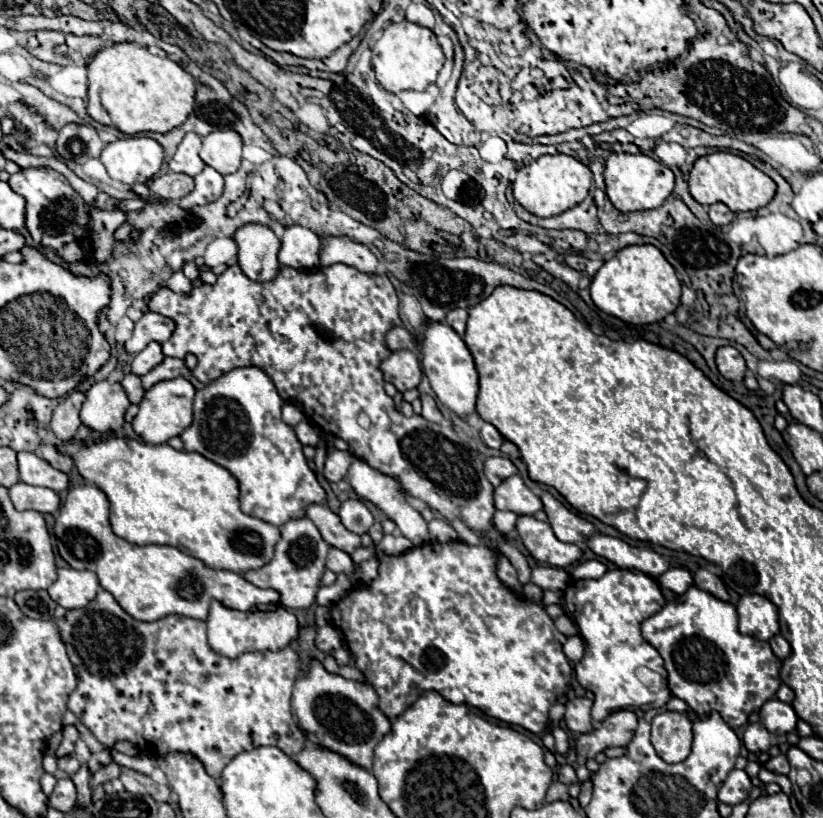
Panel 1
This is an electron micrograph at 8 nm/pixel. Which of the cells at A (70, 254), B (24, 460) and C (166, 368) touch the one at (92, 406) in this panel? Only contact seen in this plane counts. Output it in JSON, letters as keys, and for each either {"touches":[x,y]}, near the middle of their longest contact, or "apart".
{"A":"apart","B":"apart","C":"apart"}

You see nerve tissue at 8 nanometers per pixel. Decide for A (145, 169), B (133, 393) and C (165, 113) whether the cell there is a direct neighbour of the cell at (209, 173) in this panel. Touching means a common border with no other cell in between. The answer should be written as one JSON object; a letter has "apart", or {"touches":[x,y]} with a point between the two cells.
{"A":"apart","B":"apart","C":"apart"}

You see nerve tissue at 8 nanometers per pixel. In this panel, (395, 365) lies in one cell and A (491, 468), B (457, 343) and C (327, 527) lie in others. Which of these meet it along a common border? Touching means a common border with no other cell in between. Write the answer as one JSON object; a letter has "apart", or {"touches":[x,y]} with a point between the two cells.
{"A":"apart","B":{"touches":[420,363]},"C":"apart"}

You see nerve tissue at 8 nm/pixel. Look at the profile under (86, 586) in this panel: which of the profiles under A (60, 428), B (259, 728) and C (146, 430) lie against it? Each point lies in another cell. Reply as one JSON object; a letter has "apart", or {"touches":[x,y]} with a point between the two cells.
{"A":"apart","B":{"touches":[86,604]},"C":"apart"}

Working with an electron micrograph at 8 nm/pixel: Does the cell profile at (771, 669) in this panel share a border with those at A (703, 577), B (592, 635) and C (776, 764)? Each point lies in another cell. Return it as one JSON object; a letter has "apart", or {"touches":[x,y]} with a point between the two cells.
{"A":{"touches":[710,593]},"B":{"touches":[651,643]},"C":"apart"}

